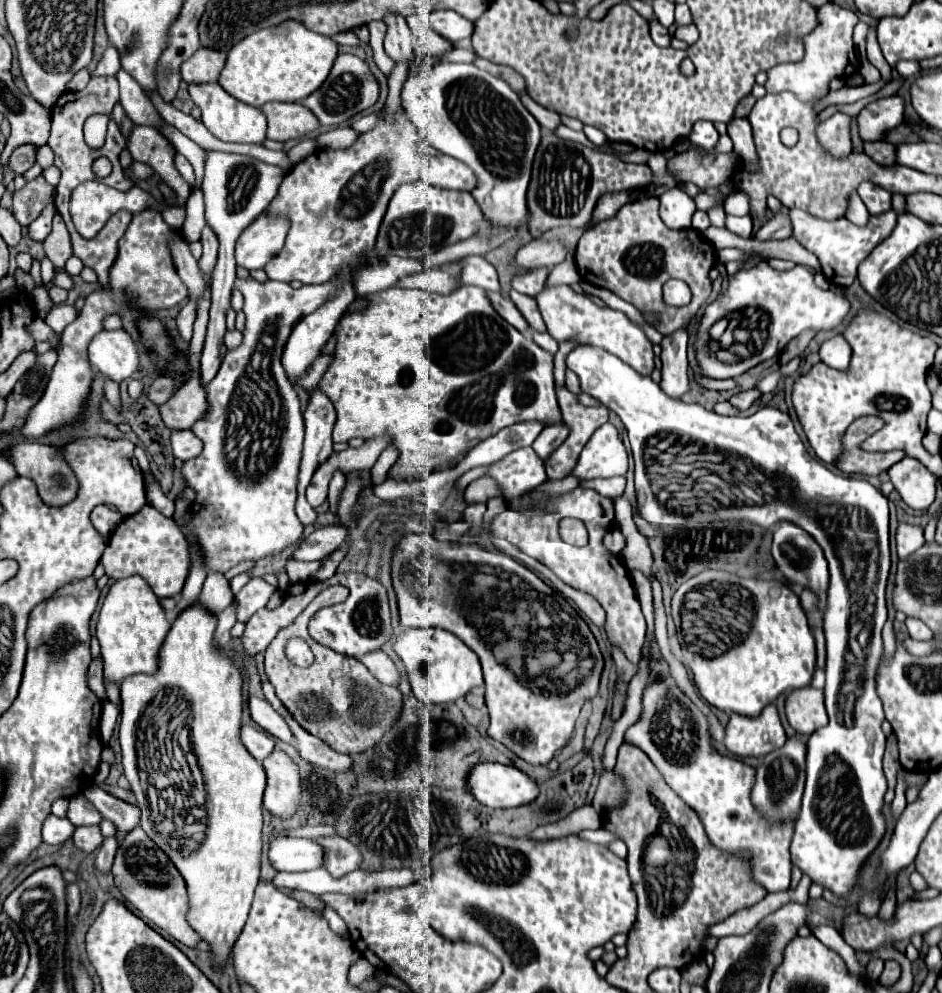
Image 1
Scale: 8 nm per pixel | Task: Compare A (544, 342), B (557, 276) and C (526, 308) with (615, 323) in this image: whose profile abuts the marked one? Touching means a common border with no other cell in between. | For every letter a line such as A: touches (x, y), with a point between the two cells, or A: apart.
A: touches (552, 336)
B: touches (560, 283)
C: touches (540, 313)

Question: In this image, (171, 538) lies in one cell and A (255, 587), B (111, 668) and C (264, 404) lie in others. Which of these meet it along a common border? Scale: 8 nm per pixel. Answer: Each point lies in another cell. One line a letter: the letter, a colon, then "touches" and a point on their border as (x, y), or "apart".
A: apart
B: touches (145, 580)
C: touches (183, 536)

